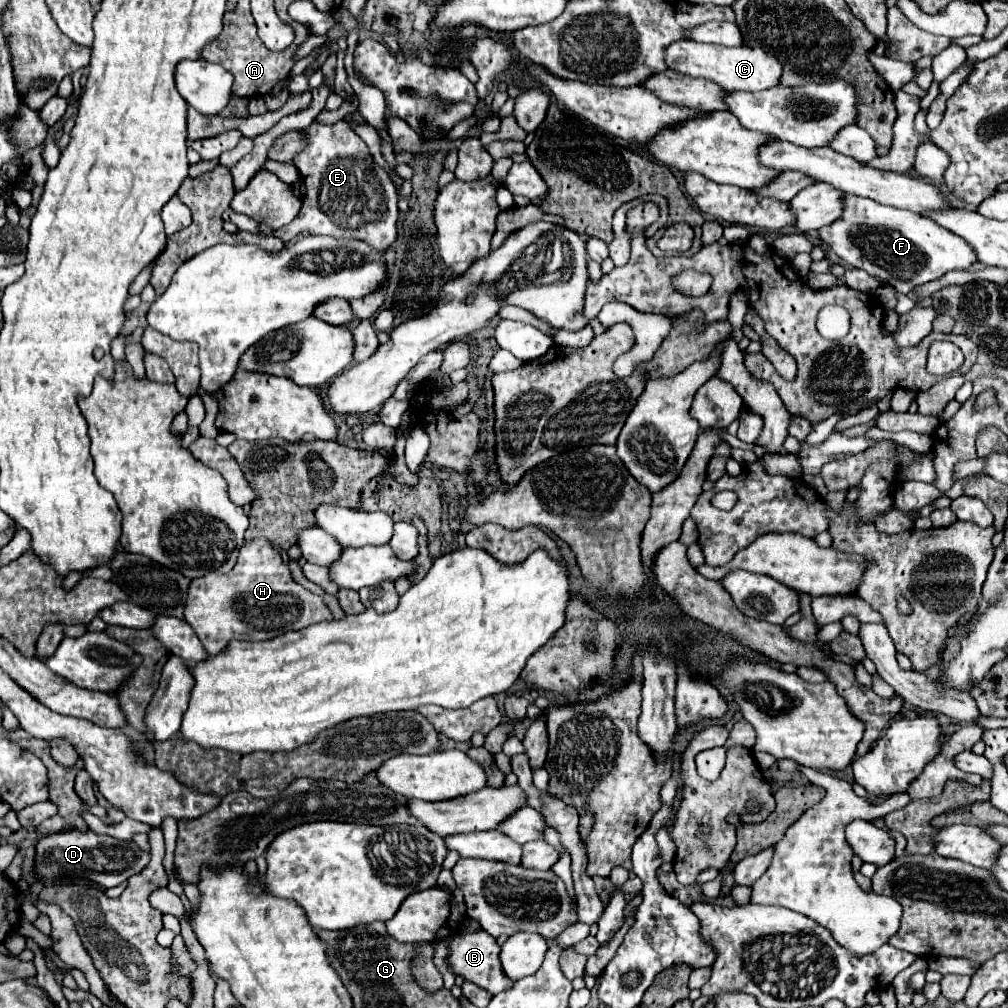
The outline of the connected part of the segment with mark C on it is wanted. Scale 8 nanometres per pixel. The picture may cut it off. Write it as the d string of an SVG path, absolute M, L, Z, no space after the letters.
M690 39L674 41L664 49L664 59L668 69L678 71L690 77L702 77L714 81L722 89L728 91L762 91L778 85L778 77L782 75L782 65L778 59L766 55L758 47L724 47L724 45L708 45L694 43Z

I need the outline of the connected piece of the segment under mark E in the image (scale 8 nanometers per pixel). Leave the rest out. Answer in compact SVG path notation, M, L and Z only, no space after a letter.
M312 123L302 131L306 147L294 157L294 165L306 185L298 217L274 231L284 243L302 231L310 235L330 235L336 239L360 239L376 247L382 255L396 241L398 199L386 171L372 159L368 145L344 123Z

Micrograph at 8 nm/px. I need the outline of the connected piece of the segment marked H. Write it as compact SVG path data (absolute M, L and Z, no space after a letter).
M258 537L242 545L238 561L228 575L206 573L204 577L192 579L184 619L198 635L202 647L214 655L232 639L272 639L286 631L298 631L312 623L330 621L332 615L322 597L296 583L280 553L268 541Z

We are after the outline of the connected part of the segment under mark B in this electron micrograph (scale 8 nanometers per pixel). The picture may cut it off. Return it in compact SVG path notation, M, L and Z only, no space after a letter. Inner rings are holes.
M482 929L478 933L454 937L448 961L456 975L470 979L492 995L514 985L514 981L502 973L500 945Z

